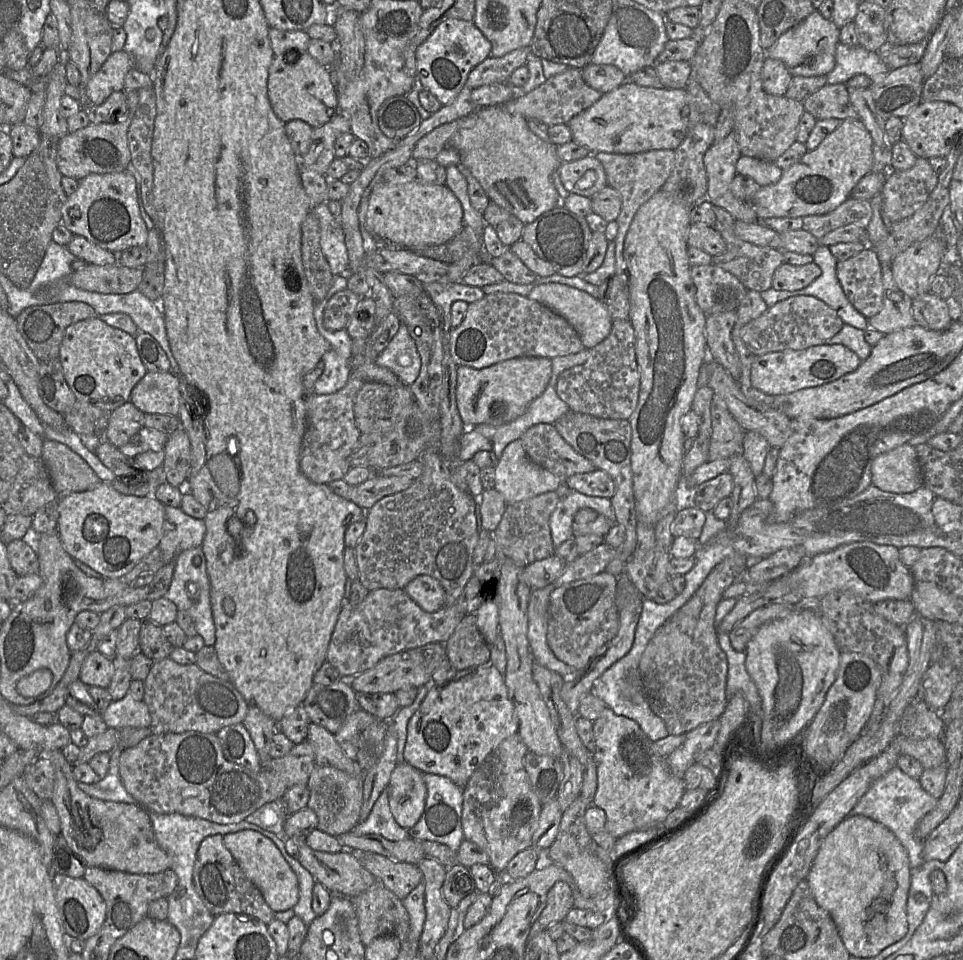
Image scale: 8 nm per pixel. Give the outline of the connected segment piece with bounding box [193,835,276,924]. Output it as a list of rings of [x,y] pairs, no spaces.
[[[211,835],[200,843],[193,868],[194,888],[206,906],[217,916],[223,913],[238,913],[253,916],[269,924],[275,913],[265,901],[261,891],[242,871],[231,852],[223,843],[223,835]]]

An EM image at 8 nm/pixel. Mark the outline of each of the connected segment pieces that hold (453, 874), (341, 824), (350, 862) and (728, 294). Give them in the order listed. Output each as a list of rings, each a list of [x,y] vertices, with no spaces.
[[[455,862],[446,869],[442,895],[451,909],[474,890],[475,883],[468,867]]]
[[[316,765],[306,785],[310,792],[307,807],[318,817],[317,829],[332,836],[339,836],[350,832],[360,822],[363,801],[362,777],[334,767]]]
[[[305,836],[292,839],[298,848],[298,862],[333,896],[352,899],[375,884],[376,879],[361,865],[356,853],[317,851],[306,844]]]
[[[713,264],[692,266],[690,273],[696,288],[696,302],[707,316],[736,311],[748,291],[737,277]]]

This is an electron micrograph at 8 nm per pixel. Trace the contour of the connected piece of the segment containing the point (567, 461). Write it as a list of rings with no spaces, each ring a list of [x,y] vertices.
[[[553,424],[534,425],[520,439],[529,459],[555,475],[562,485],[573,475],[597,469],[562,438]]]

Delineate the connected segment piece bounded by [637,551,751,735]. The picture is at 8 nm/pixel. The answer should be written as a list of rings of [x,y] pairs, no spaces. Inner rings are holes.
[[[733,551],[712,570],[696,593],[656,630],[641,656],[637,671],[648,703],[653,713],[664,721],[669,735],[687,734],[701,724],[719,718],[725,709],[728,662],[719,645],[715,615],[723,592],[743,578],[750,562],[748,556]]]

